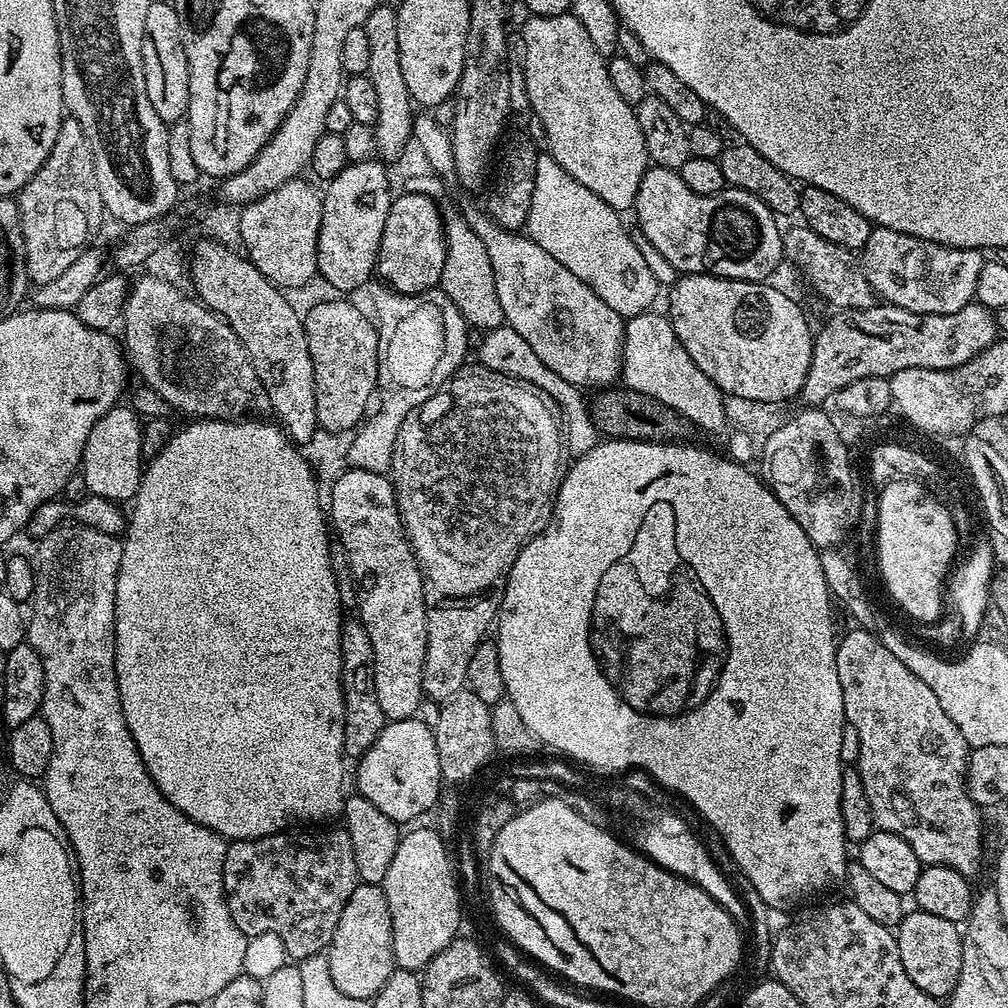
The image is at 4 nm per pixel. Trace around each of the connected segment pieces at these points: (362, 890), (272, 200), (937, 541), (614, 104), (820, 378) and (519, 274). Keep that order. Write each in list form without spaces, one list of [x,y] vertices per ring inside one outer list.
[[[378,884],[356,885],[350,902],[338,918],[334,938],[328,943],[326,955],[329,960],[330,978],[334,984],[349,998],[371,1001],[386,986],[386,978],[394,970],[392,959],[392,923],[390,906],[386,902],[383,887]]]
[[[297,178],[278,186],[270,194],[258,198],[254,202],[243,205],[238,212],[238,239],[244,243],[243,251],[252,265],[259,270],[266,279],[281,289],[300,288],[313,279],[317,279],[316,263],[318,262],[318,230],[322,222],[322,199],[321,189],[315,183],[307,184],[304,178]]]
[[[917,479],[894,480],[879,489],[880,504],[876,508],[876,556],[880,559],[880,576],[888,587],[896,604],[908,616],[913,616],[920,624],[933,624],[939,620],[946,606],[946,577],[953,567],[952,555],[956,552],[955,522],[948,513],[947,503],[935,500]]]
[[[529,15],[527,19],[524,24],[524,88],[540,119],[539,127],[546,130],[547,151],[570,178],[578,178],[586,190],[594,190],[606,206],[621,214],[627,213],[627,208],[629,211],[635,205],[638,186],[650,167],[646,138],[642,138],[642,126],[638,126],[635,107],[614,90],[605,57],[594,50],[594,42],[590,42],[576,16]]]
[[[878,302],[866,310],[842,308],[815,333],[806,382],[798,400],[805,408],[818,408],[835,397],[842,386],[858,378],[890,378],[898,370],[957,368],[970,362],[998,338],[993,309],[970,303],[954,314],[918,314],[893,304]]]
[[[470,190],[461,191],[454,204],[470,230],[485,243],[507,327],[516,330],[534,354],[564,381],[584,390],[613,385],[620,376],[624,318],[543,250],[537,239],[522,238],[523,235],[500,227],[477,196]]]

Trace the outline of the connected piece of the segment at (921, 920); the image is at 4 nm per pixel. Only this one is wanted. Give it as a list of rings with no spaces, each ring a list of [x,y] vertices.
[[[912,910],[904,917],[899,928],[895,929],[898,954],[902,954],[902,966],[910,974],[910,982],[926,994],[937,998],[951,997],[962,970],[962,932],[957,925],[946,922],[934,914]]]

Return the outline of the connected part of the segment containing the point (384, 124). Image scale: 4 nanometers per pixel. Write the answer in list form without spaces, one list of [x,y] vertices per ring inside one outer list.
[[[389,6],[374,10],[362,26],[366,30],[366,39],[370,41],[370,66],[366,74],[374,86],[374,94],[378,94],[378,118],[374,125],[376,152],[381,157],[395,158],[411,134],[414,117],[414,101],[410,90],[406,90],[406,78],[402,78],[402,62],[398,58],[396,8]]]

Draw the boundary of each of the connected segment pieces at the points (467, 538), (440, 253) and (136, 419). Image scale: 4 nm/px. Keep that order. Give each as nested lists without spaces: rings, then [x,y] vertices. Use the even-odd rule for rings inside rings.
[[[476,370],[473,376],[457,374],[444,385],[442,391],[431,402],[421,406],[418,411],[407,416],[398,430],[398,438],[394,442],[394,458],[392,459],[392,471],[390,479],[392,489],[396,491],[396,505],[400,511],[400,520],[404,523],[404,532],[408,536],[408,543],[412,546],[412,553],[420,564],[420,570],[424,573],[424,582],[429,589],[432,588],[440,596],[425,595],[424,606],[426,608],[426,658],[424,659],[424,677],[422,686],[424,695],[430,701],[436,700],[437,705],[445,704],[454,694],[465,691],[466,666],[470,666],[470,657],[474,650],[485,639],[488,627],[493,627],[497,619],[500,603],[504,597],[504,587],[508,581],[508,571],[514,566],[518,554],[526,544],[529,544],[535,536],[543,532],[548,521],[552,519],[552,510],[556,506],[556,495],[560,489],[562,479],[562,467],[560,463],[566,457],[566,445],[562,439],[562,420],[558,415],[558,405],[550,394],[538,390],[525,380],[513,380],[511,376],[497,376],[496,373],[487,370]]]
[[[410,192],[392,201],[376,259],[375,275],[381,276],[384,279],[381,281],[393,292],[400,292],[404,296],[433,291],[442,278],[442,262],[446,262],[441,205],[436,205],[422,192]]]
[[[117,406],[102,414],[98,422],[94,422],[90,438],[86,438],[79,471],[86,478],[86,486],[91,495],[110,498],[117,502],[131,502],[135,500],[140,485],[144,459],[141,417],[128,406]]]

